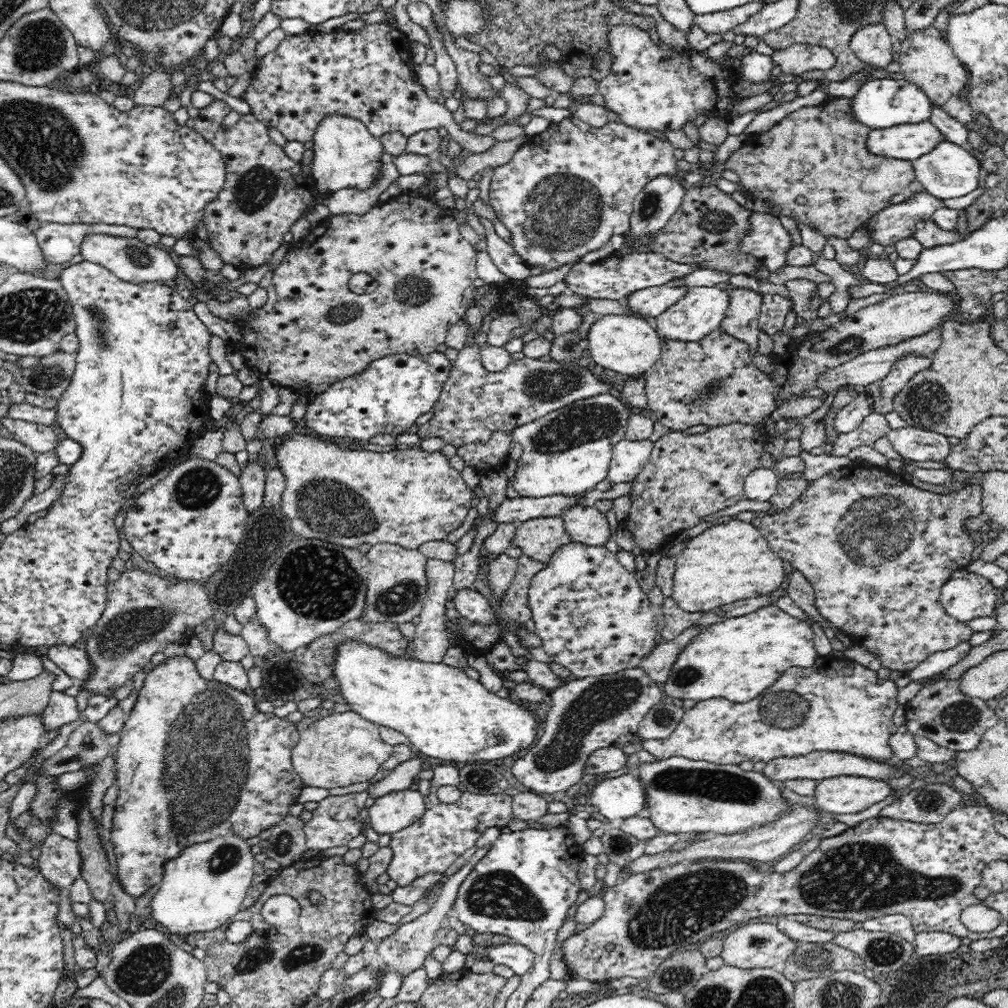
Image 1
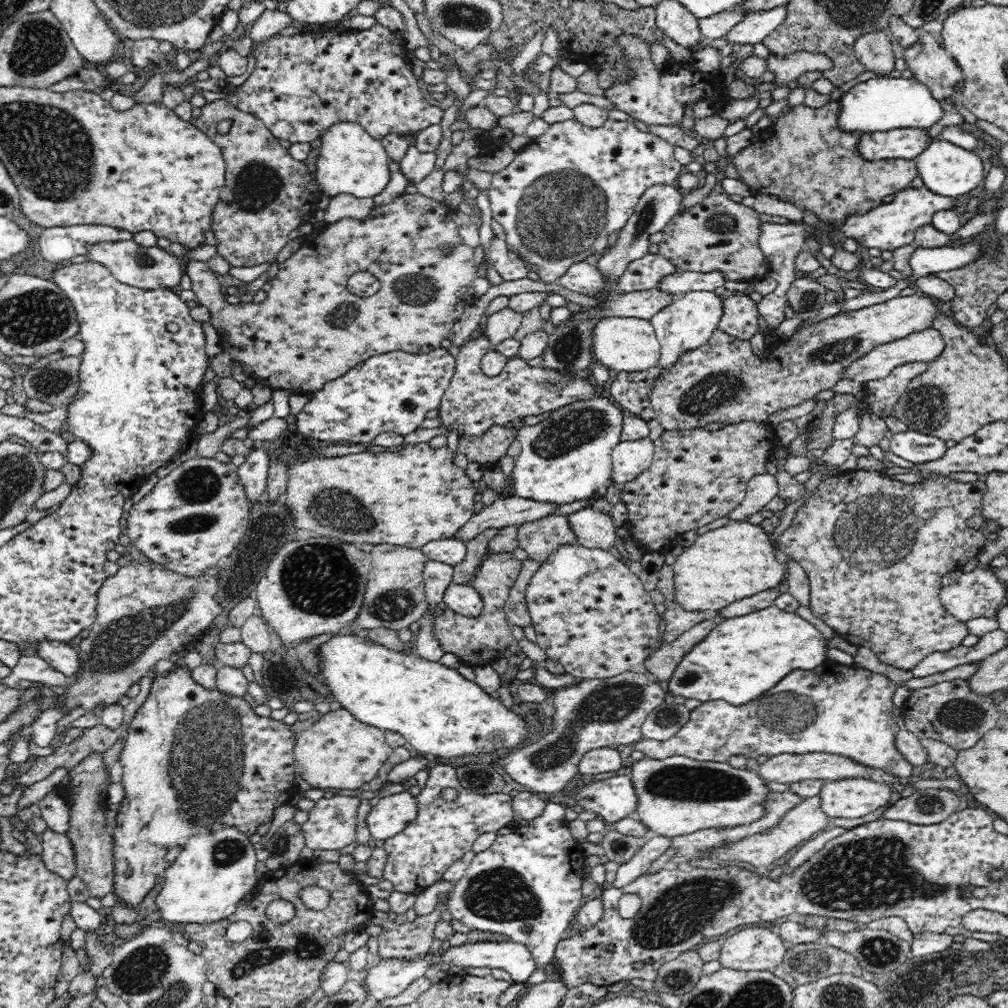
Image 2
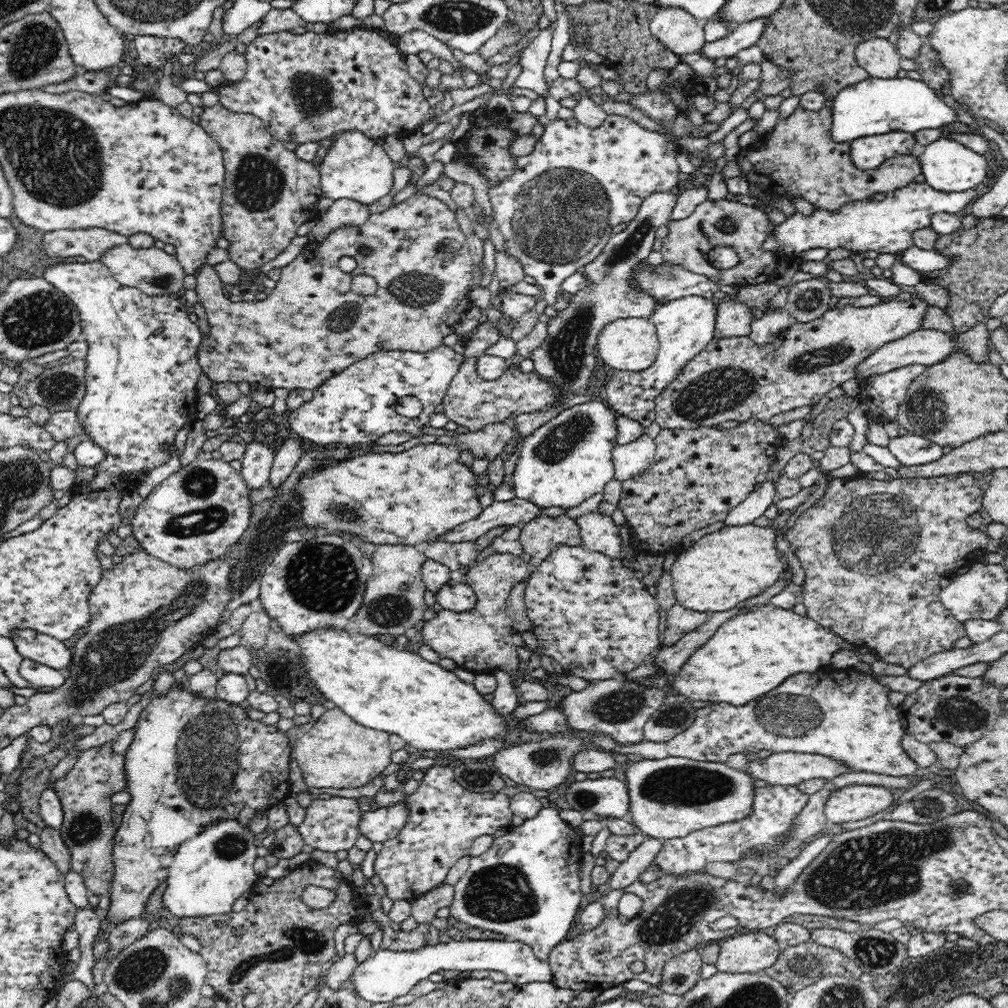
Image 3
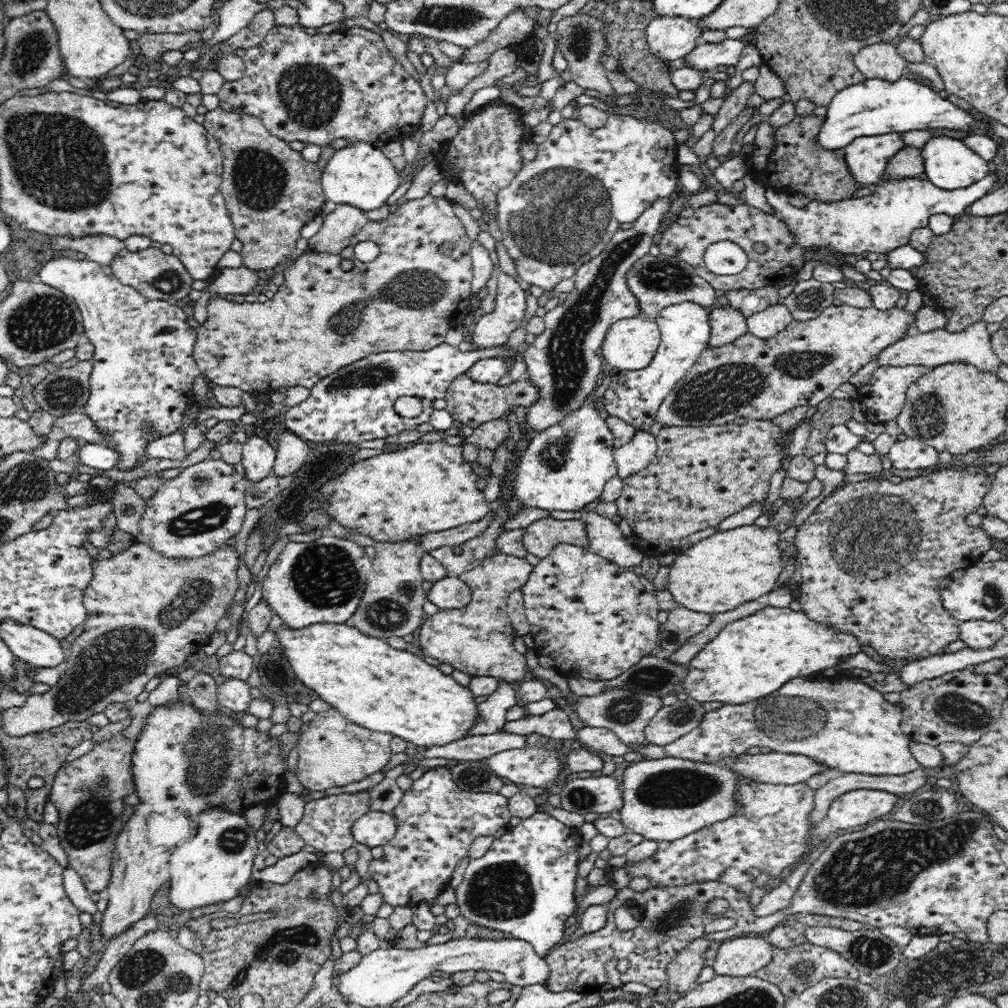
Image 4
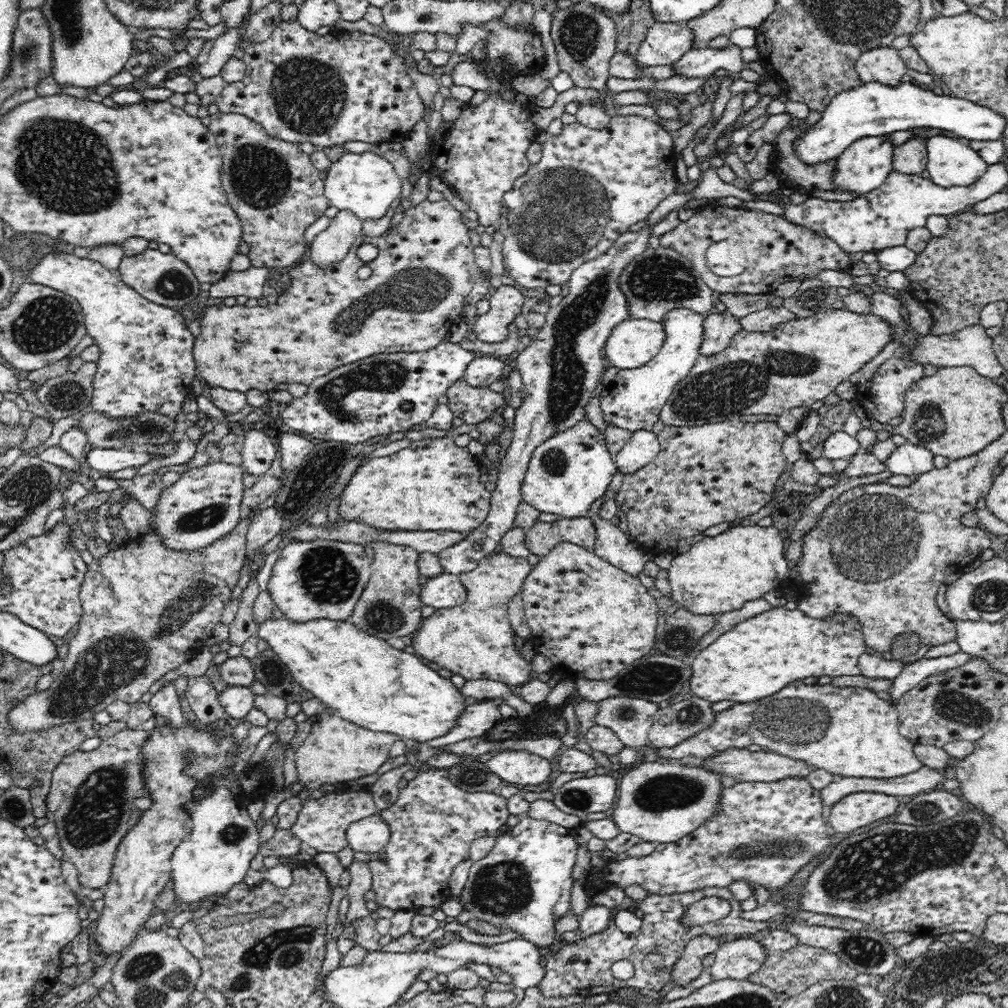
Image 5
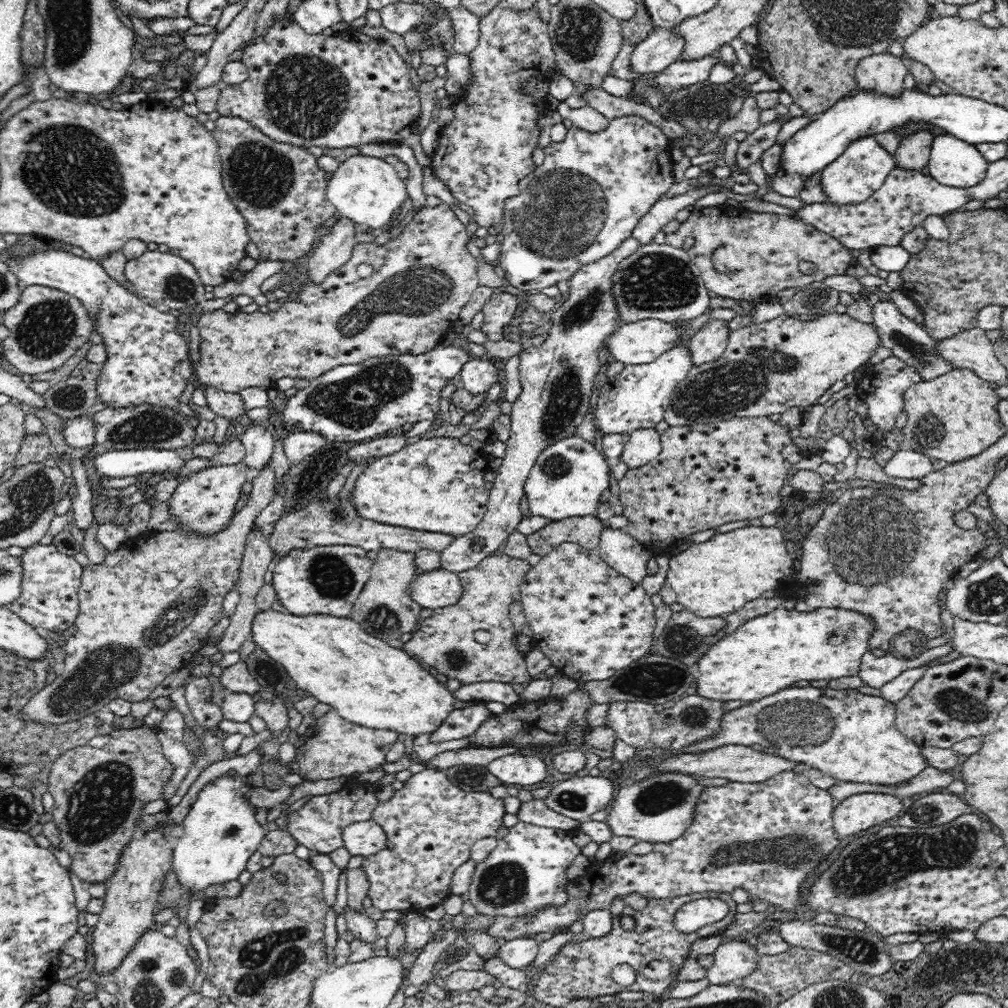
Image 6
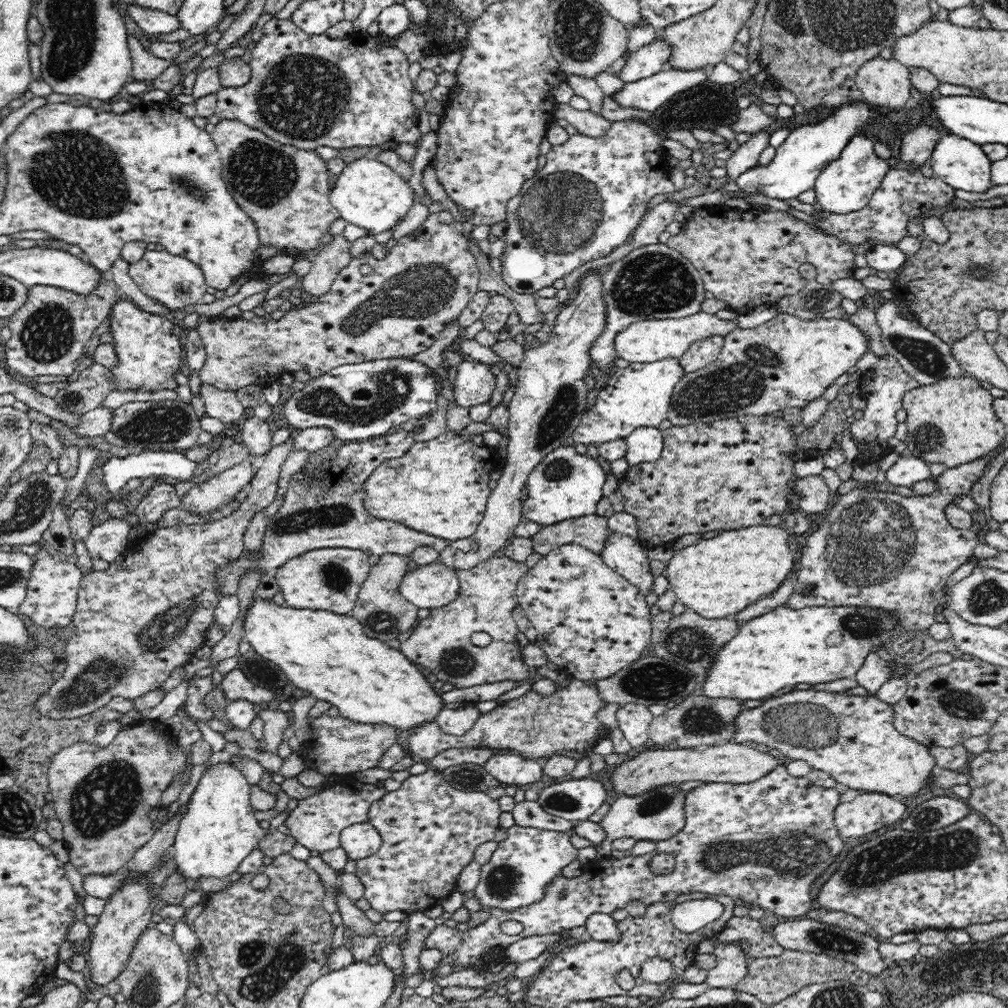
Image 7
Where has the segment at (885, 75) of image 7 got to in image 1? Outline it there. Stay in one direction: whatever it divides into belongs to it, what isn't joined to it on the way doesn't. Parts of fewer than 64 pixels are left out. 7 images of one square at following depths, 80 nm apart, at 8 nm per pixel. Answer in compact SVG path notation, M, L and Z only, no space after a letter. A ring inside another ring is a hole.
M884 24L866 26L852 36L850 47L855 57L865 65L884 70L893 63L892 39Z

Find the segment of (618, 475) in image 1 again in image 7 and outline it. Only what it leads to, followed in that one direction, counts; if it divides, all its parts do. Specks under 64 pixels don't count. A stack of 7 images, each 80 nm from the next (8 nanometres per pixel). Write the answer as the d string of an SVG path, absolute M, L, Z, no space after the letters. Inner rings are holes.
M642 426L629 434L625 459L630 466L637 466L643 462L654 462L661 457L663 451L663 430L654 426Z

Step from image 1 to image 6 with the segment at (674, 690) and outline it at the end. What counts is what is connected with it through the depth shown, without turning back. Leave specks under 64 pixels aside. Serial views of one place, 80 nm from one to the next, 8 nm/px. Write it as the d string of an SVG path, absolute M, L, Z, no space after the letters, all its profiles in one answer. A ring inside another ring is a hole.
M776 608L772 614L750 620L734 634L722 637L696 662L701 674L697 694L712 700L752 702L800 680L858 676L862 655L870 650L870 637L877 631L873 620L852 610L820 608L799 612Z

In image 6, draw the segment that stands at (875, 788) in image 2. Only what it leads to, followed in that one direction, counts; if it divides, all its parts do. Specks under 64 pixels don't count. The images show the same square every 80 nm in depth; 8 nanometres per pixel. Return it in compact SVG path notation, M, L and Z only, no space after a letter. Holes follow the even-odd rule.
M882 792L855 794L833 810L833 827L840 838L868 830L902 812L902 801Z

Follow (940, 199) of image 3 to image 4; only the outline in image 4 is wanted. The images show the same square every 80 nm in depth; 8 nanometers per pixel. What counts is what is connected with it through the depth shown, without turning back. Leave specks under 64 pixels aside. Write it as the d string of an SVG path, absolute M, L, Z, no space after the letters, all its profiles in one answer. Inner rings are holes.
M988 172L984 178L970 186L944 190L934 186L928 179L890 178L880 182L869 195L859 198L824 202L810 200L804 207L788 203L788 195L778 188L765 189L768 204L776 209L775 215L782 219L795 234L802 246L810 248L833 248L844 254L862 252L890 252L894 248L908 245L913 230L928 227L932 215L957 217L990 191L998 188L1000 175Z

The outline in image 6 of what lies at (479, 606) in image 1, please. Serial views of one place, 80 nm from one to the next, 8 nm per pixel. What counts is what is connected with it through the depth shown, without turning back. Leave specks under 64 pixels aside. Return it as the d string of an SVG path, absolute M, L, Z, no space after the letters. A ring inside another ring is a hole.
M442 567L424 570L422 574L414 576L406 589L417 606L432 611L454 605L462 596L462 585L457 573Z

